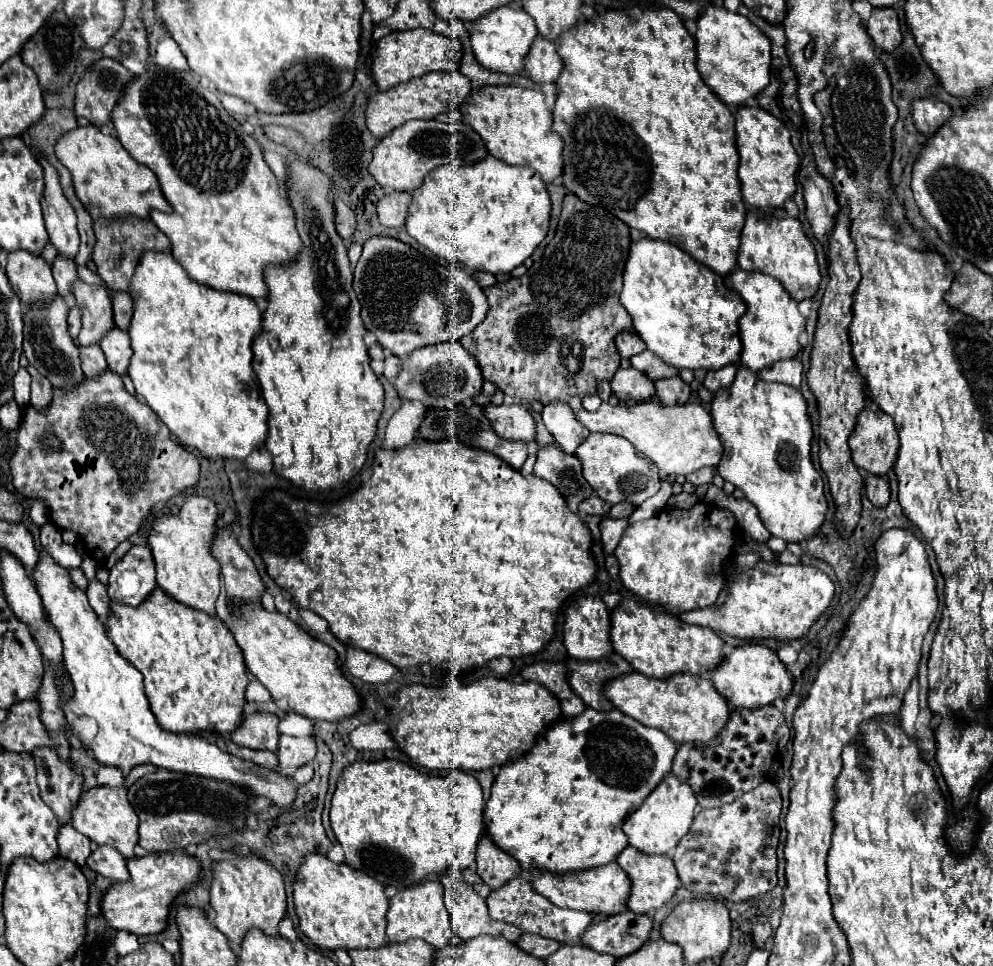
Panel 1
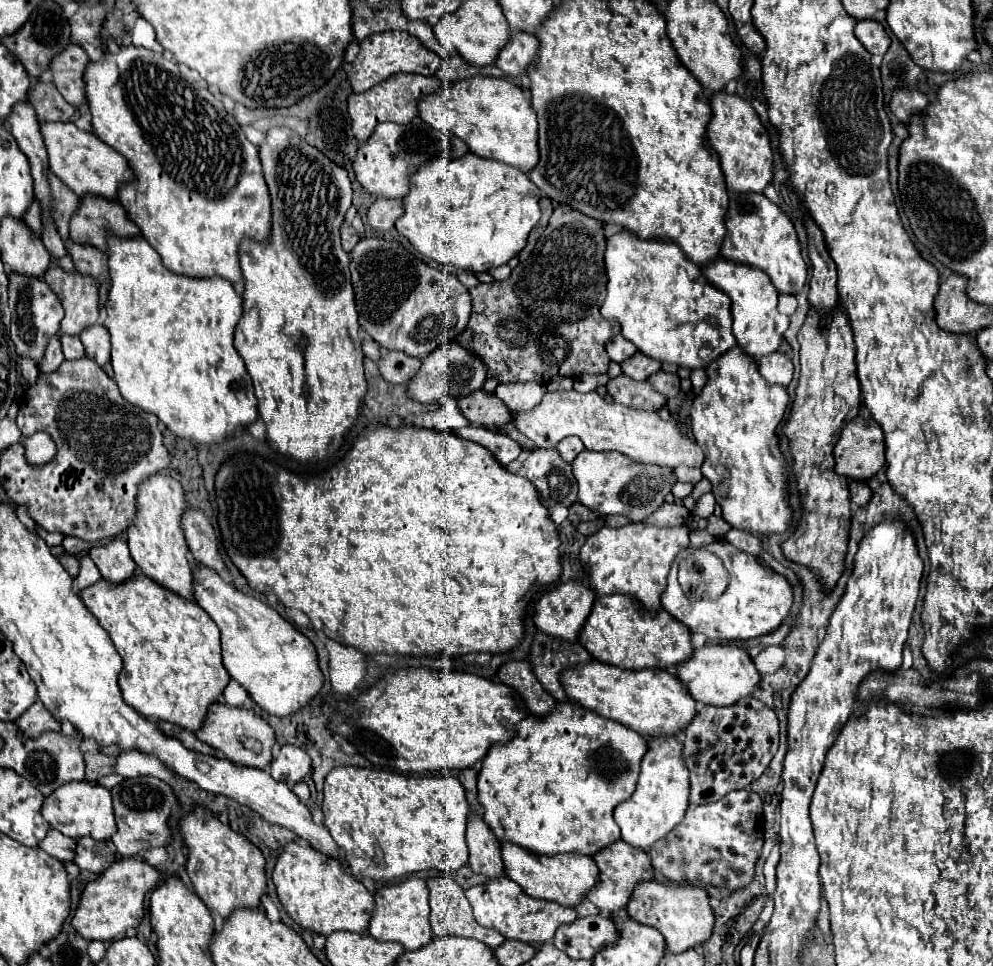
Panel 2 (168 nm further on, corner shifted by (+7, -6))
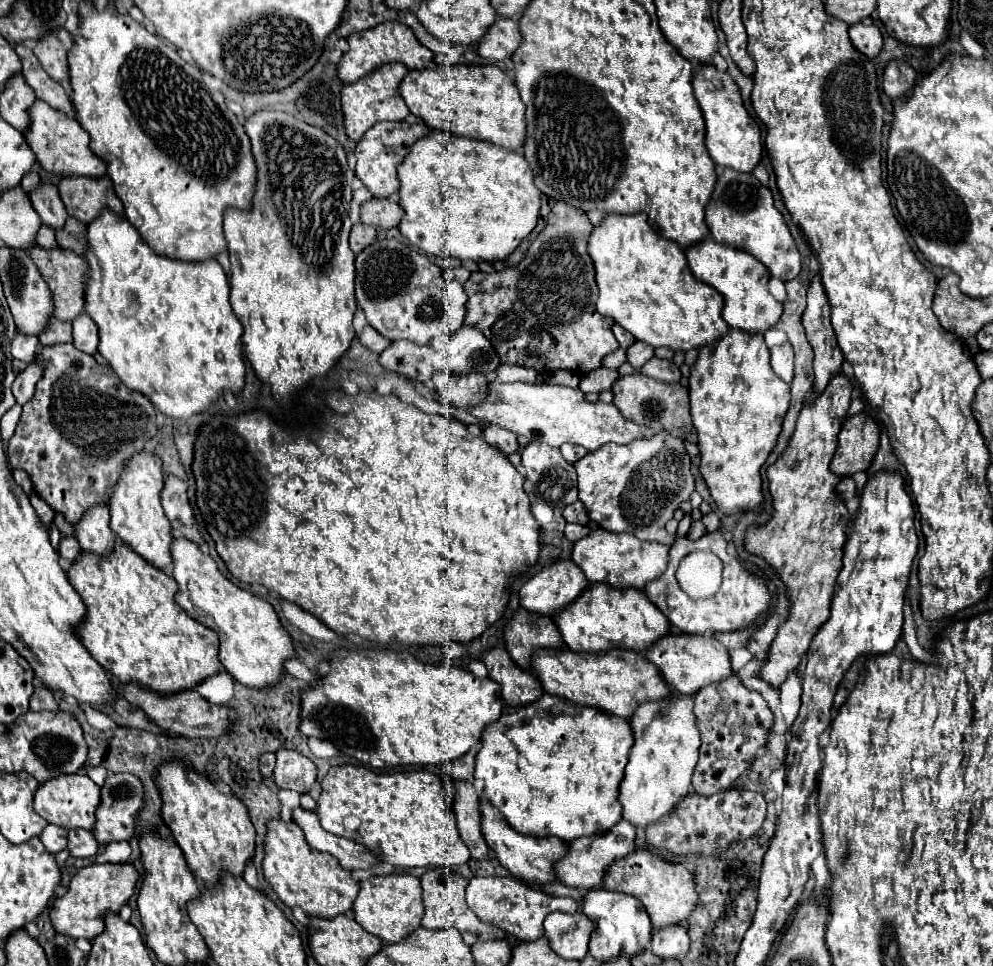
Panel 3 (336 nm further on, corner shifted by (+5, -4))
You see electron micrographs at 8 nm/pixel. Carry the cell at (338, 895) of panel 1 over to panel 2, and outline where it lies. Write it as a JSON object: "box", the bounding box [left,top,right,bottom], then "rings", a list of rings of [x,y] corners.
{"box":[271,843,373,935],"rings":[[[287,843],[279,853],[271,875],[279,901],[293,921],[313,933],[331,935],[333,931],[361,931],[367,933],[369,917],[373,913],[373,895],[361,881],[349,875],[339,859],[327,857],[313,847]]]}

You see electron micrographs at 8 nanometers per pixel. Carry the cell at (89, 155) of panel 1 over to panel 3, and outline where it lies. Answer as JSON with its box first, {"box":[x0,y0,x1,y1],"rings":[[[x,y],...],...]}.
{"box":[25,99,107,177],"rings":[[[39,99],[31,107],[31,125],[29,125],[25,139],[31,145],[33,153],[37,155],[39,165],[53,175],[59,175],[59,177],[63,177],[63,175],[91,175],[91,177],[107,175],[105,173],[107,161],[89,149],[89,135],[77,123],[77,119],[73,119],[57,109],[51,109],[47,103],[43,103]]]}

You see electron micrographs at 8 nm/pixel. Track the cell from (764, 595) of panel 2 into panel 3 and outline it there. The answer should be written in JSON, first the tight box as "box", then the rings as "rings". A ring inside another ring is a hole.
{"box":[645,531,771,635],"rings":[[[715,531],[715,533],[711,533],[711,535],[705,535],[705,537],[701,537],[701,539],[699,539],[699,543],[697,543],[697,541],[691,541],[691,539],[687,539],[687,537],[679,537],[679,539],[673,543],[673,547],[671,547],[671,553],[669,553],[669,567],[667,567],[667,571],[665,571],[659,579],[647,583],[647,587],[645,587],[645,595],[649,597],[651,603],[655,603],[655,605],[663,611],[663,615],[667,615],[667,619],[671,621],[671,625],[679,627],[683,633],[715,635],[715,633],[731,633],[731,631],[747,629],[747,627],[753,625],[759,617],[765,617],[765,615],[771,611],[771,593],[769,593],[769,587],[767,587],[767,579],[761,577],[761,575],[751,573],[751,571],[749,571],[737,557],[729,555],[729,553],[727,553],[727,543],[725,543],[725,539],[723,539],[723,535],[721,535],[719,531]],[[701,539],[705,541],[703,547],[709,549],[709,551],[713,551],[713,553],[723,561],[723,565],[725,565],[725,569],[723,569],[723,587],[721,587],[719,595],[715,595],[713,599],[693,601],[693,599],[689,599],[689,597],[681,591],[681,587],[677,585],[677,581],[675,581],[675,571],[677,571],[681,559],[683,559],[689,551],[701,547]]]}

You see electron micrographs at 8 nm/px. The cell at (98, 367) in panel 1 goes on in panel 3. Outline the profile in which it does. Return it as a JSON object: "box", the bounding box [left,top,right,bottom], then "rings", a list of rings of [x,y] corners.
{"box":[39,319,73,345],"rings":[[[51,319],[51,325],[39,335],[41,345],[57,345],[57,343],[73,343],[71,339],[71,323]]]}

